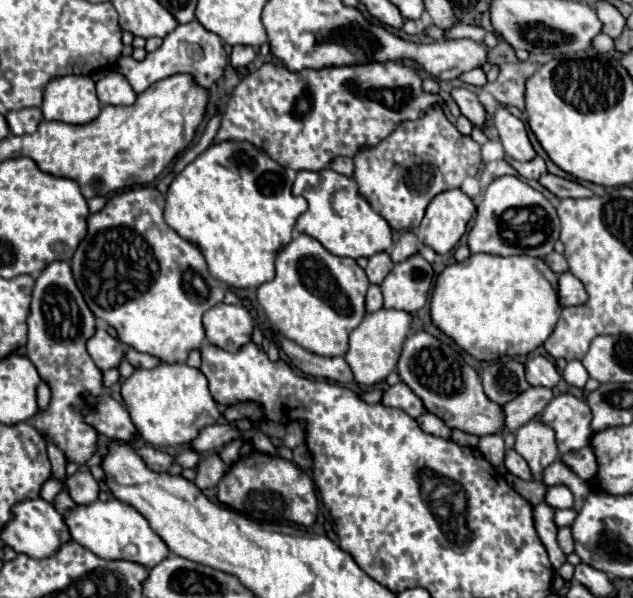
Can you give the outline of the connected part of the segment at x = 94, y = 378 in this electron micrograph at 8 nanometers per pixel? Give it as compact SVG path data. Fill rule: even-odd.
M61 260L45 266L41 276L35 280L27 326L27 358L35 364L37 372L53 392L49 408L35 416L35 428L41 434L47 434L65 452L67 460L83 466L85 460L97 450L97 432L83 422L85 404L81 394L87 390L93 396L99 396L105 392L105 388L101 384L101 370L93 364L85 350L87 338L91 338L95 332L95 316L81 298L69 262Z

